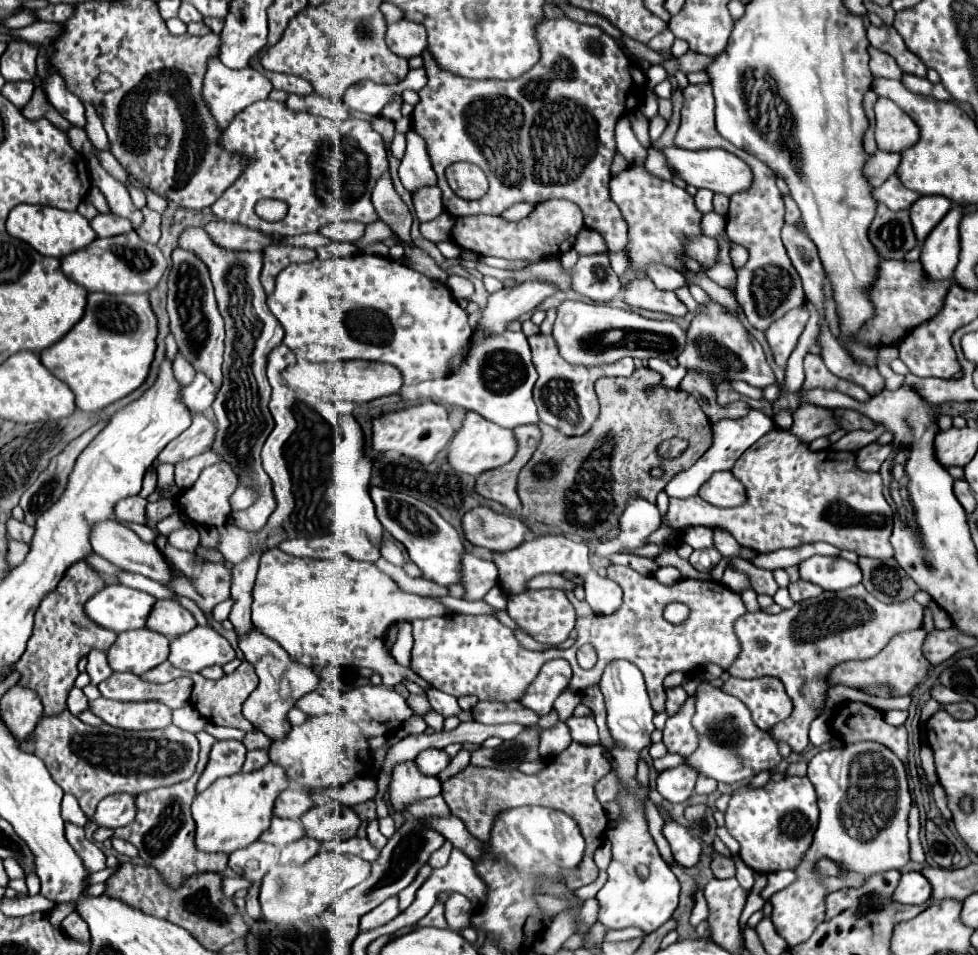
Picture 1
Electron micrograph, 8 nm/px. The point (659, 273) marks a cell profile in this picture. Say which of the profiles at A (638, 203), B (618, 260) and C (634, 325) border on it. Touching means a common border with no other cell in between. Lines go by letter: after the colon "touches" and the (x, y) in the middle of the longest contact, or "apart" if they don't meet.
A: touches (663, 264)
B: apart
C: apart

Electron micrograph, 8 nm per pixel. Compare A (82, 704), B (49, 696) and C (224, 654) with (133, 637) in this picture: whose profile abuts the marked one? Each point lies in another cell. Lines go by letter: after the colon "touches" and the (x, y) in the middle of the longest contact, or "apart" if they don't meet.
A: apart
B: touches (112, 643)
C: touches (169, 650)

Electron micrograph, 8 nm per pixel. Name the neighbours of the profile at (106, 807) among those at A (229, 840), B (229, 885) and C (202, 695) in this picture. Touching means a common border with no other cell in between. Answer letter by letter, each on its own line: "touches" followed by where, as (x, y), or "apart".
A: apart
B: apart
C: apart

